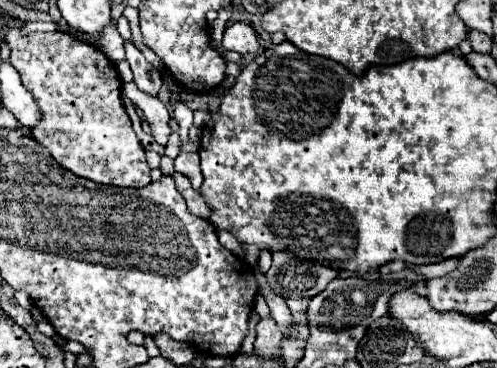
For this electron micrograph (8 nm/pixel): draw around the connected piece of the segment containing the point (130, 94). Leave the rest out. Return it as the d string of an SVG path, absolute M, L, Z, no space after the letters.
M134 82L124 84L124 94L126 94L126 98L130 98L130 100L144 112L146 122L148 122L150 128L152 128L154 140L156 140L160 146L166 146L168 136L170 136L170 132L172 132L170 126L168 126L168 122L170 122L170 112L166 110L166 106L164 106L158 98L140 92Z

